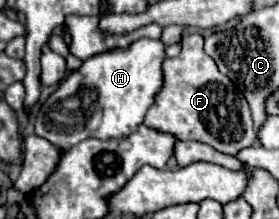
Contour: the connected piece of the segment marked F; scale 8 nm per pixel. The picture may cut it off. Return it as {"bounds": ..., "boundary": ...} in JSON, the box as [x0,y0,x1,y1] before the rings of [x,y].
{"bounds":[143,32,257,156],"boundary":[[[197,32],[183,34],[181,54],[167,58],[163,64],[165,88],[157,94],[157,100],[145,114],[143,124],[157,132],[167,132],[179,140],[203,142],[217,152],[235,156],[239,150],[249,148],[257,134],[253,130],[253,118],[249,104],[237,86],[217,70],[211,56],[203,52],[203,36]]]}

